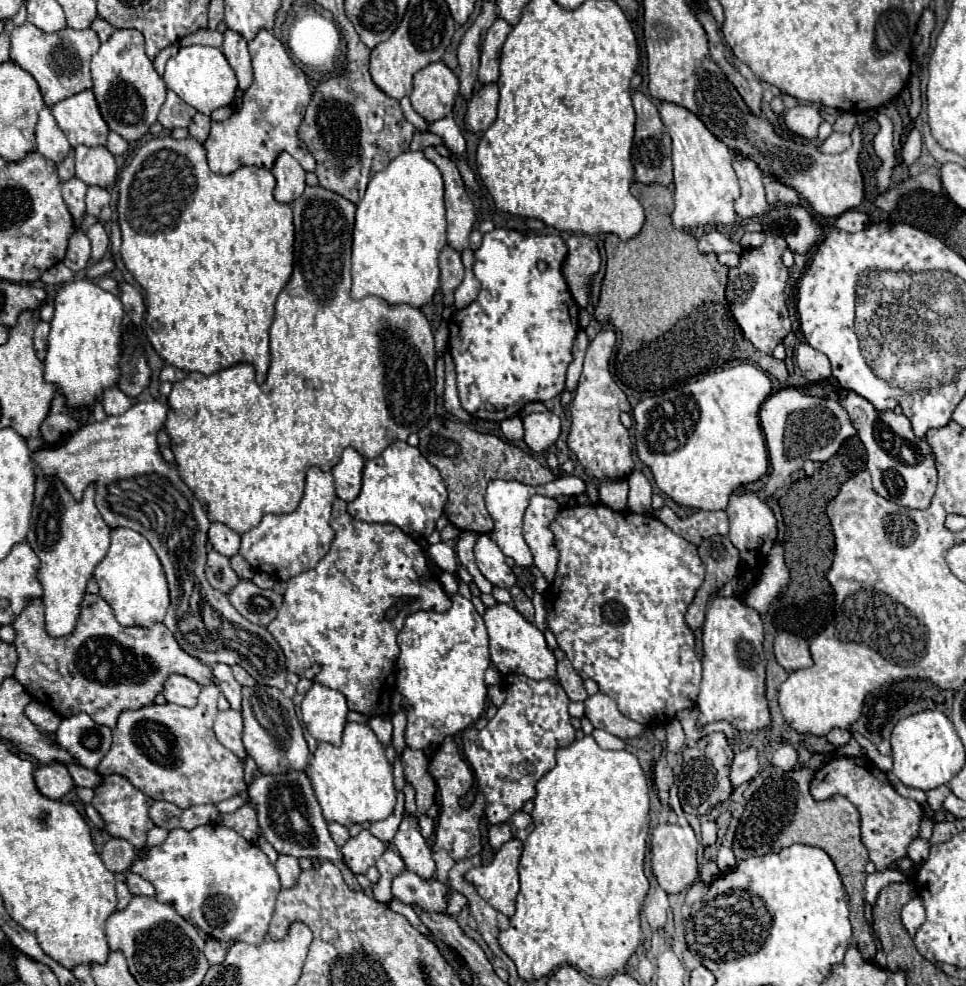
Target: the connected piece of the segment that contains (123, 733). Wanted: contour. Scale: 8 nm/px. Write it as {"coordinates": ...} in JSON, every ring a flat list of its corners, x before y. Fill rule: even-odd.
{"coordinates":[[215,683,201,687,199,693,199,703,193,709,179,707,173,703,163,703,163,705,149,705,141,707,137,711,123,711,117,719,117,725,113,729,113,745,109,753,103,757,99,763,97,771,101,775,121,775,131,781,133,787,149,795,151,799,161,799,175,803,183,809,201,805,201,803,219,803,223,799,229,799,237,795,239,791,247,789,243,781,243,763,229,751,225,749,215,733,213,733,213,719,219,713,217,711,217,697,219,697,219,687]]}

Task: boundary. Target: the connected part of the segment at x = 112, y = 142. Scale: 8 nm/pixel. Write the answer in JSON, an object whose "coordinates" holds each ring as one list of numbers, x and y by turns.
{"coordinates":[[115,131,109,133,109,141,107,141,107,149,113,153,113,155,123,155,127,151,127,141,121,139,121,135,117,135]]}

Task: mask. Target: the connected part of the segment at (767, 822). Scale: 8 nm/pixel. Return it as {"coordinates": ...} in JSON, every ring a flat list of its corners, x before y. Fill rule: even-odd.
{"coordinates":[[791,769,781,771,765,779,765,783,753,793,753,797,747,801,745,811,739,819,735,839,733,839,733,851,735,857,749,859,755,855,767,855,777,853,783,847,803,843,821,847,835,863,843,887,849,895,849,911,851,911,851,925,853,925,853,939,857,949,861,951,863,959,873,961,875,957,875,941,871,935,871,927,863,917,863,885,865,885,865,865,869,861,867,849,861,843,859,837,859,811,857,807,845,799,843,795,835,795,827,801,813,801,809,793,809,781,813,779,813,769]]}

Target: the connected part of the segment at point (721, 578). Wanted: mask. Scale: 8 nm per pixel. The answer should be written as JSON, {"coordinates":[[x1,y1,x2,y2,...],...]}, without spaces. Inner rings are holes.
{"coordinates":[[721,535,705,539,699,545,699,557,707,569,707,575,685,615,685,623,689,625,691,631,703,625,711,595,715,595,727,581,731,581,739,573,739,563,741,563,739,551,727,537]]}

